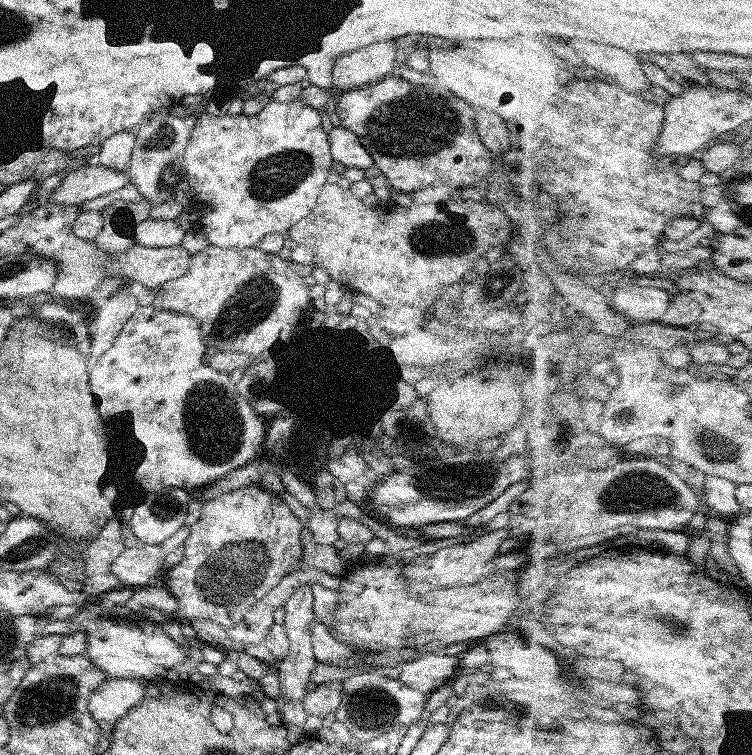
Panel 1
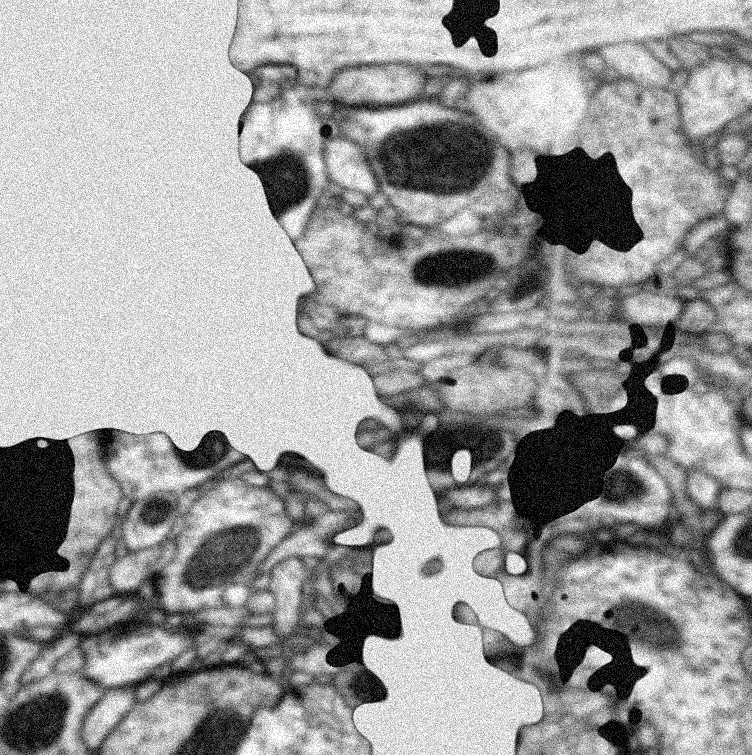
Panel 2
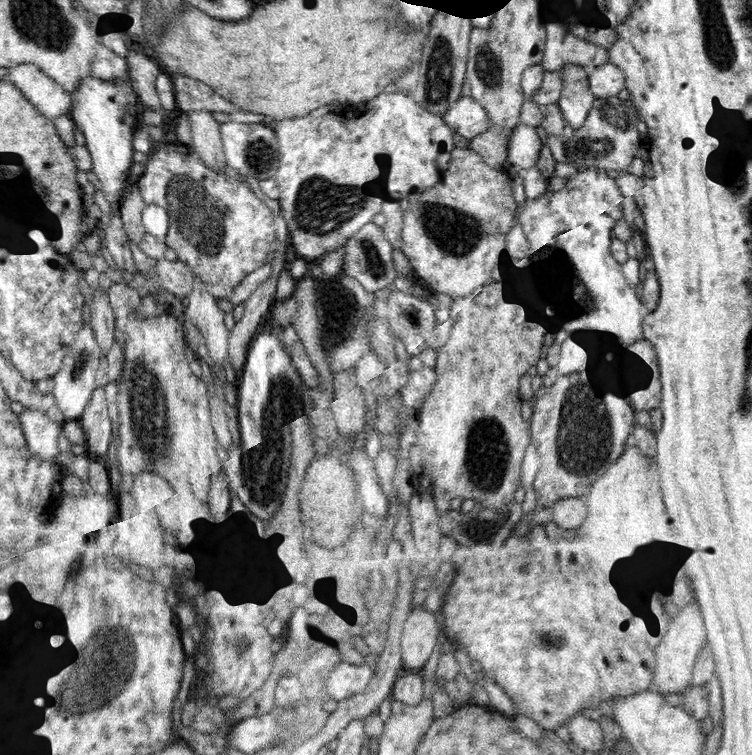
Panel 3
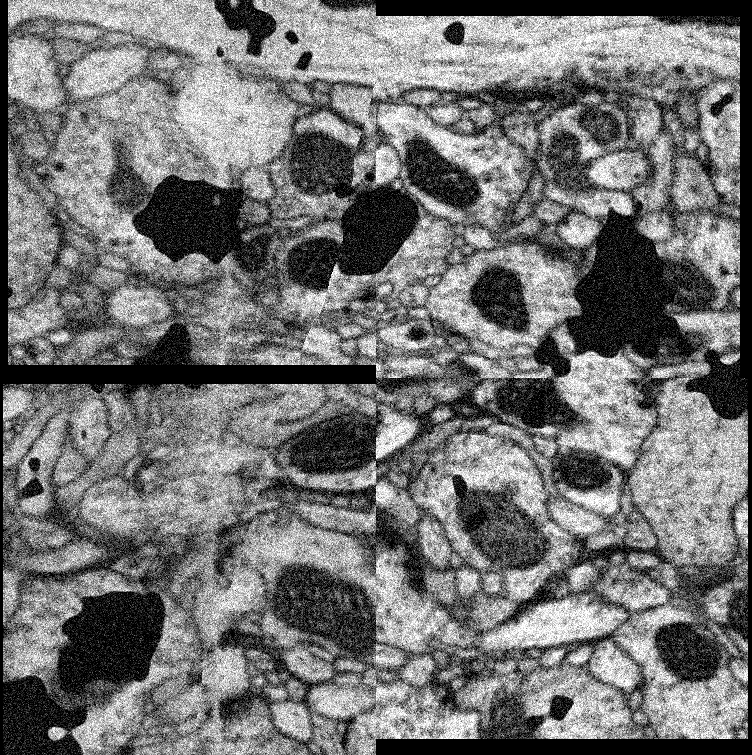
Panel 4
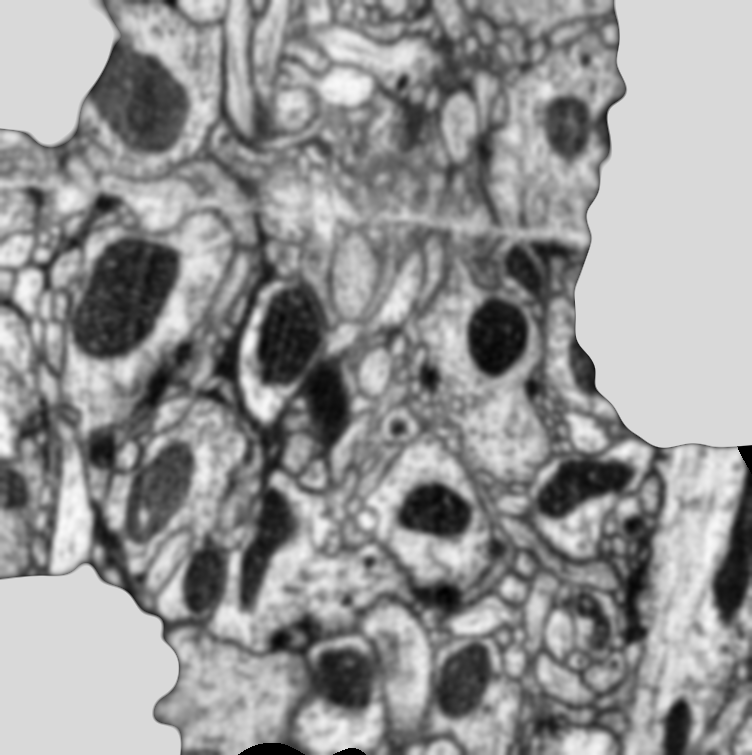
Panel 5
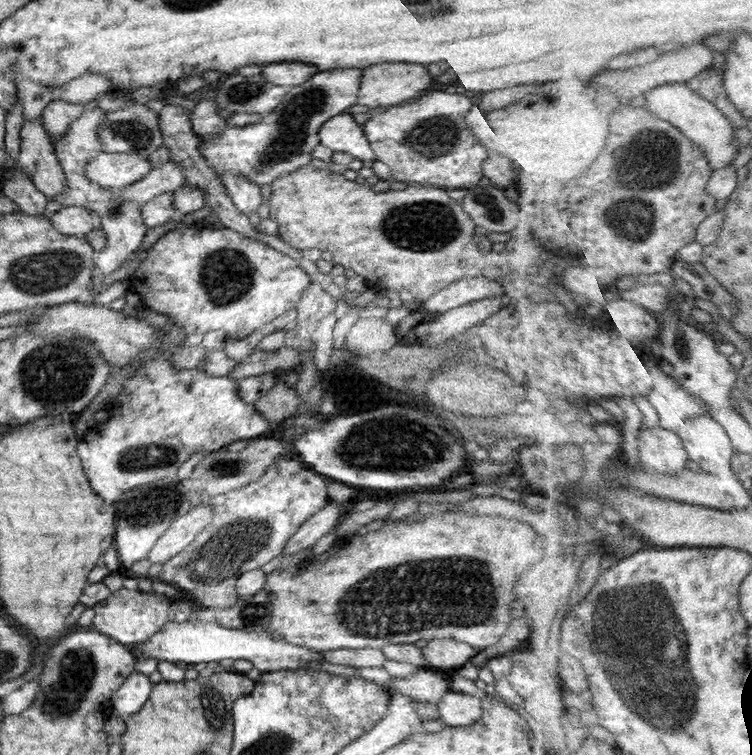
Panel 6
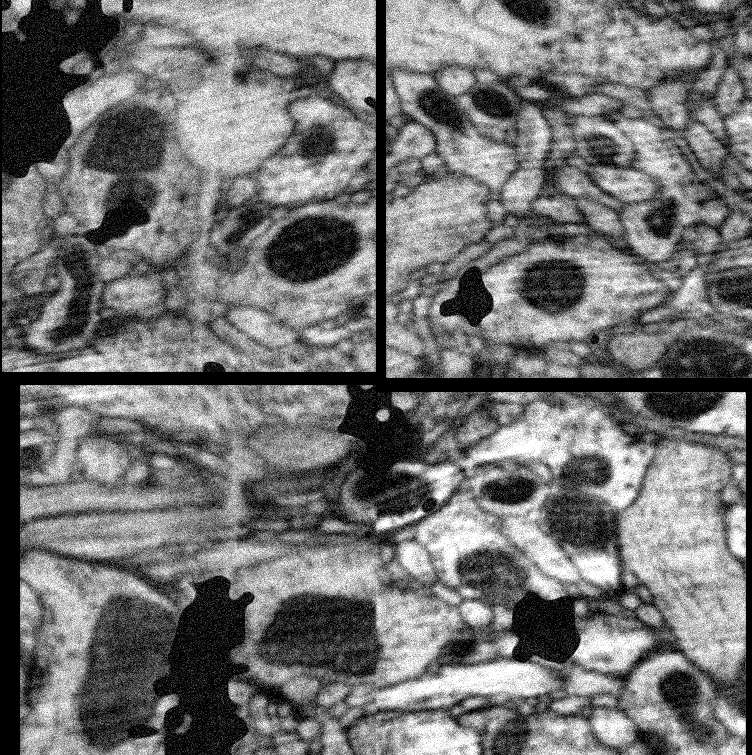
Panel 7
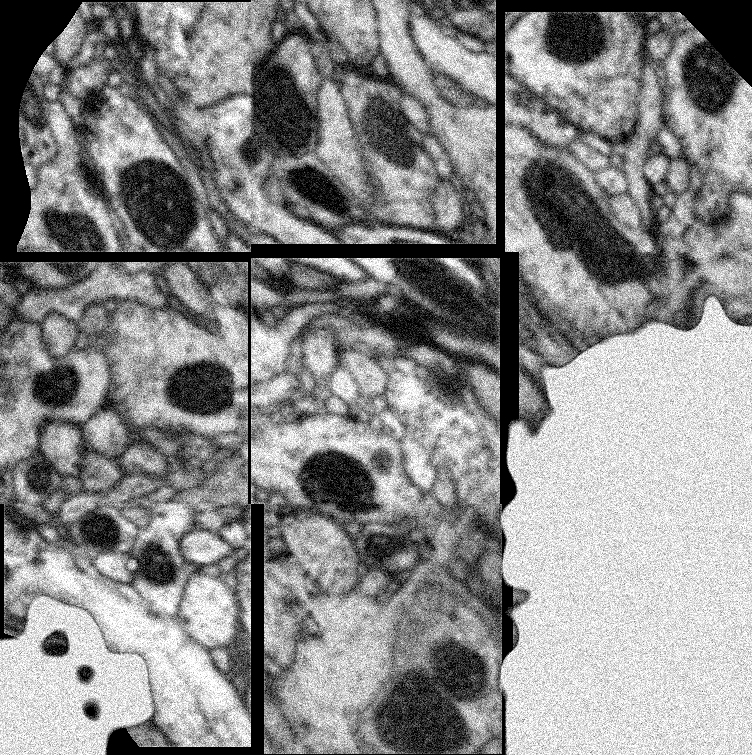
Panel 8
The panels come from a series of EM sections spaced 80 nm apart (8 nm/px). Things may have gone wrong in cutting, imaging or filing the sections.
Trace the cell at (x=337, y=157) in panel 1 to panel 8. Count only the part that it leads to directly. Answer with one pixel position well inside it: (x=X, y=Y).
(x=203, y=548)

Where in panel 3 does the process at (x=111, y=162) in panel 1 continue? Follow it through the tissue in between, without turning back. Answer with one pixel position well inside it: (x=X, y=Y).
(x=604, y=79)

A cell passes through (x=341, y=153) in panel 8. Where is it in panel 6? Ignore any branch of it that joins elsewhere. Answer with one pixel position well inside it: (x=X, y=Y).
(x=178, y=534)

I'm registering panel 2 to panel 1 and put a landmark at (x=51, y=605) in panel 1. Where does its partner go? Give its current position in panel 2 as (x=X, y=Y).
(x=37, y=626)

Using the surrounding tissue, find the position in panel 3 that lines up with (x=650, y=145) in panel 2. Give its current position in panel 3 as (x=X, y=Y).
(x=596, y=651)

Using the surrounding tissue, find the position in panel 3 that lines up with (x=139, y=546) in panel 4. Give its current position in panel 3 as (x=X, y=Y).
(x=208, y=633)

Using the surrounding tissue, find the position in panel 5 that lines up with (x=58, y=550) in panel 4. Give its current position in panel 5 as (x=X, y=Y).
(x=243, y=67)

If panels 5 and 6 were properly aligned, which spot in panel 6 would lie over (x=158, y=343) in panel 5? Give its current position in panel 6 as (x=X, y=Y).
(x=372, y=560)

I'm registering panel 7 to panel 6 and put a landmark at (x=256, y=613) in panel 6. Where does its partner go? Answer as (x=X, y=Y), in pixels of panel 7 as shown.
(x=459, y=649)

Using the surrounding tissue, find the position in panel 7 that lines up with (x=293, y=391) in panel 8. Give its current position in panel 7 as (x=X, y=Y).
(x=439, y=296)

